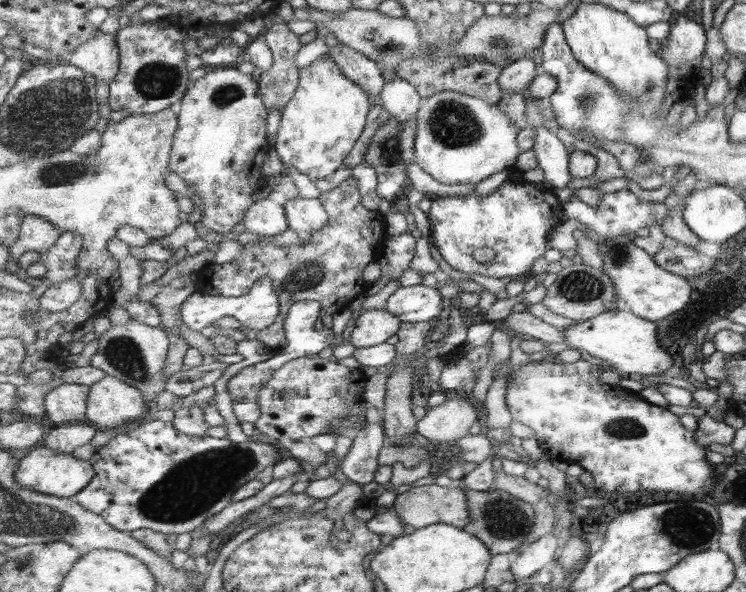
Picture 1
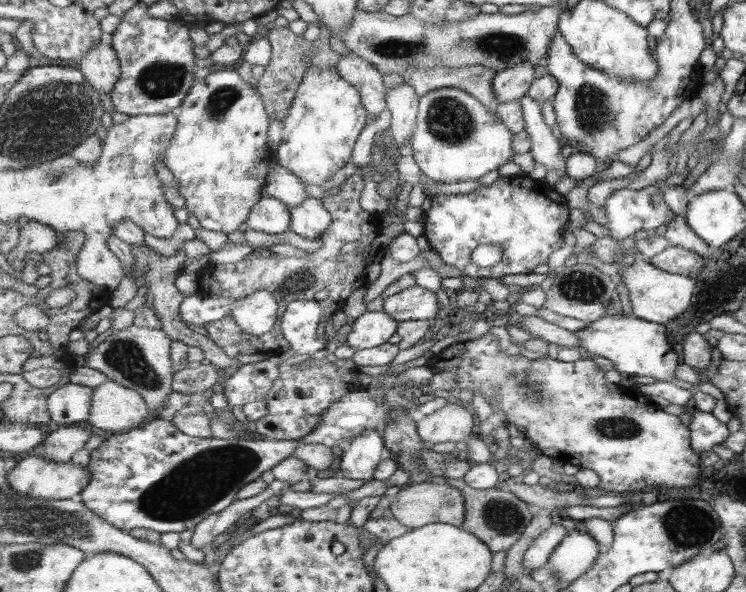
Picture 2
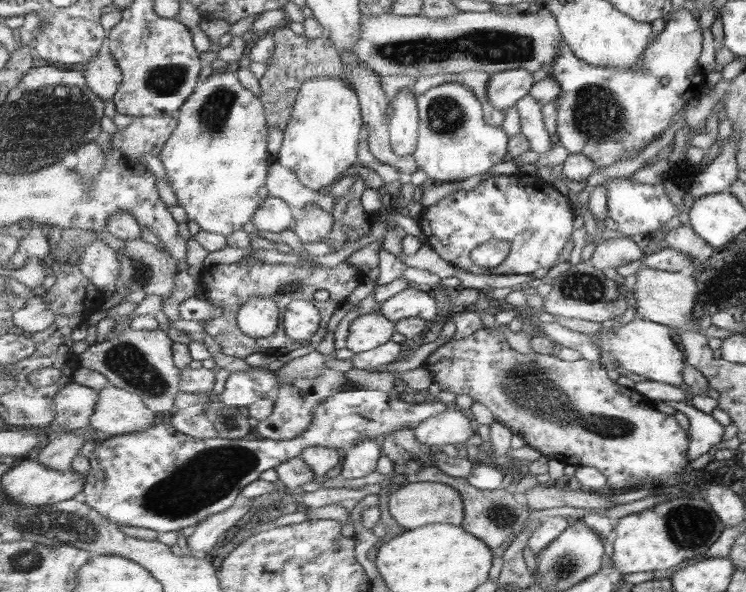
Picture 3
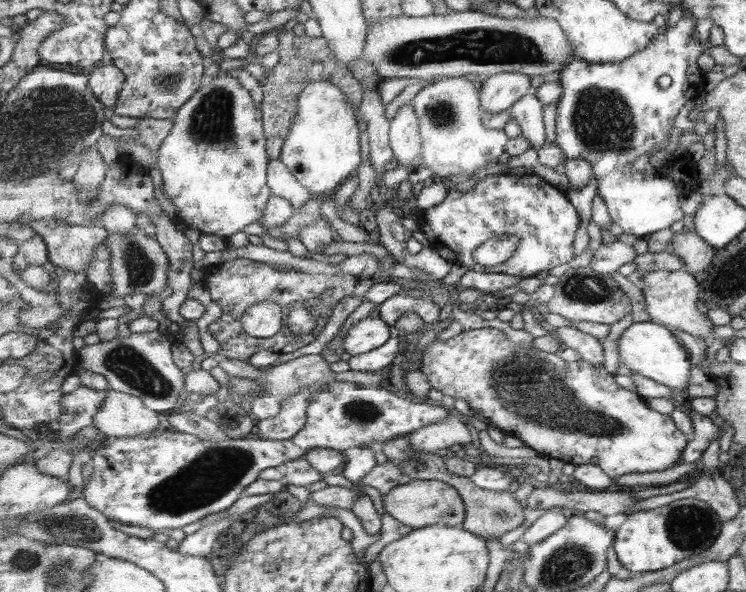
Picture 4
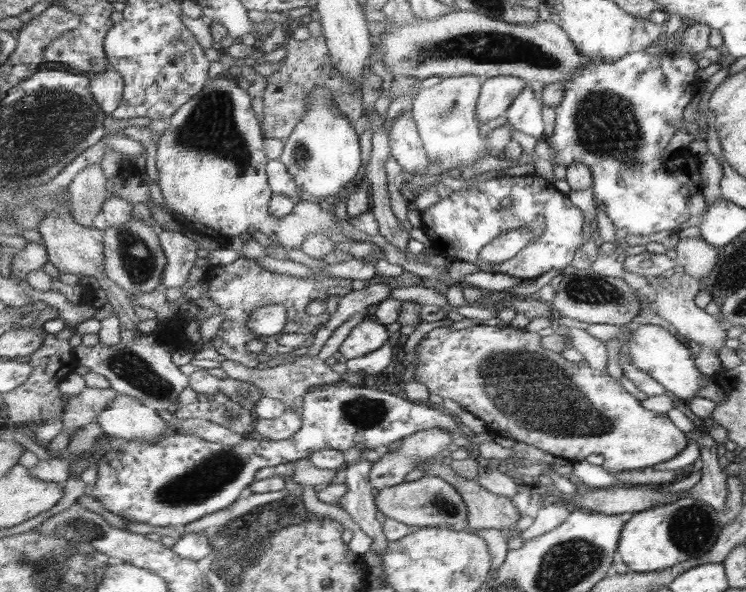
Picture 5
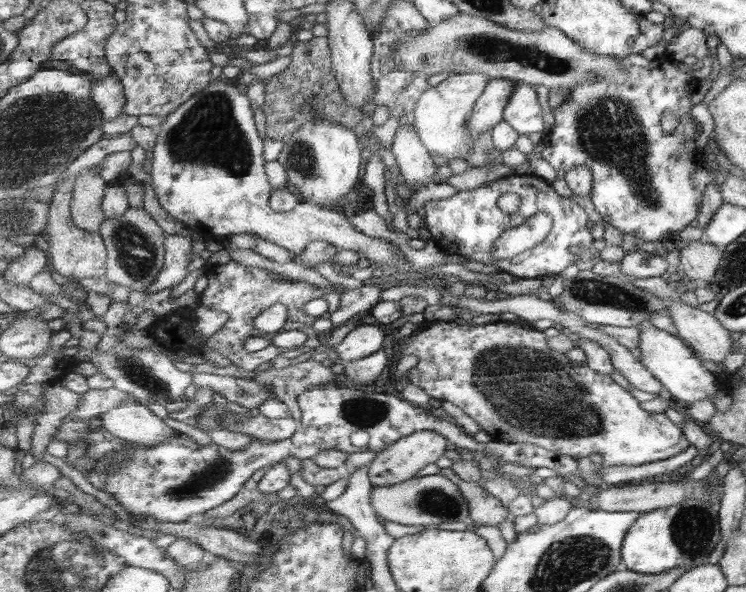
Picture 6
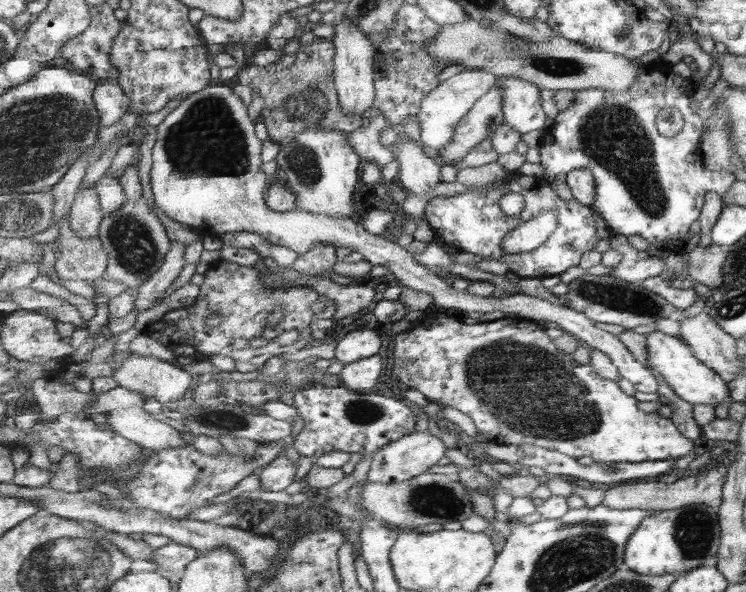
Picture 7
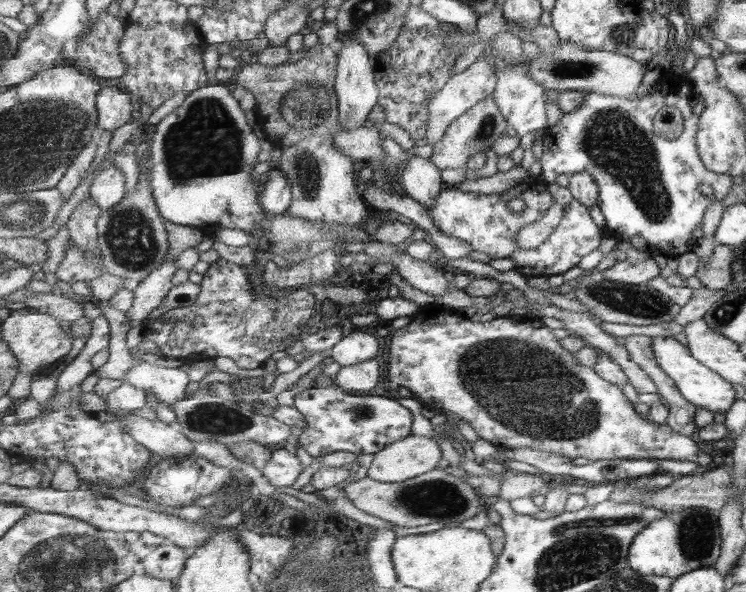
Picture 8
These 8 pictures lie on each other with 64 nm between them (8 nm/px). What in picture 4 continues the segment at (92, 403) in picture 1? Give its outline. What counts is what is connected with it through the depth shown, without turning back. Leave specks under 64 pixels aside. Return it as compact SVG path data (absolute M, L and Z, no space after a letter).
M111 388L106 392L101 411L95 415L94 427L107 439L149 437L157 433L161 426L159 414L145 406L144 399Z

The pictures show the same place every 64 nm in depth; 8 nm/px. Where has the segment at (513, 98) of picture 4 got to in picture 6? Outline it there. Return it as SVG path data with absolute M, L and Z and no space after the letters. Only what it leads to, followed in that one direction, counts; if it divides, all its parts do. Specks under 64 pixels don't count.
M511 79L491 80L488 88L480 96L476 109L473 110L471 120L469 120L468 136L476 139L481 132L492 130L495 124L504 120L504 110L515 92L515 86L517 86L517 81Z

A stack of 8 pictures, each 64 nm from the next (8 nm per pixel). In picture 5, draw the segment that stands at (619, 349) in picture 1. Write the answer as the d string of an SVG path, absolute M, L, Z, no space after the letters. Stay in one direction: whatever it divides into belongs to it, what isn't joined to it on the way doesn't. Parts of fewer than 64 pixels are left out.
M643 324L634 326L632 336L626 342L629 358L637 368L641 368L656 378L665 388L675 394L676 398L688 401L697 397L696 392L705 387L705 376L695 364L695 354L683 343L679 336L671 334L669 330L655 326L655 324Z

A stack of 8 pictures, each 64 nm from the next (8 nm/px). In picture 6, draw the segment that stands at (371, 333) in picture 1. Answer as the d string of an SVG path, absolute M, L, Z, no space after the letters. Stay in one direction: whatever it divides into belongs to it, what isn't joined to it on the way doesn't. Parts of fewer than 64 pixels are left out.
M358 324L341 342L335 347L338 357L346 361L356 361L368 357L383 349L387 340L388 328L380 324Z

